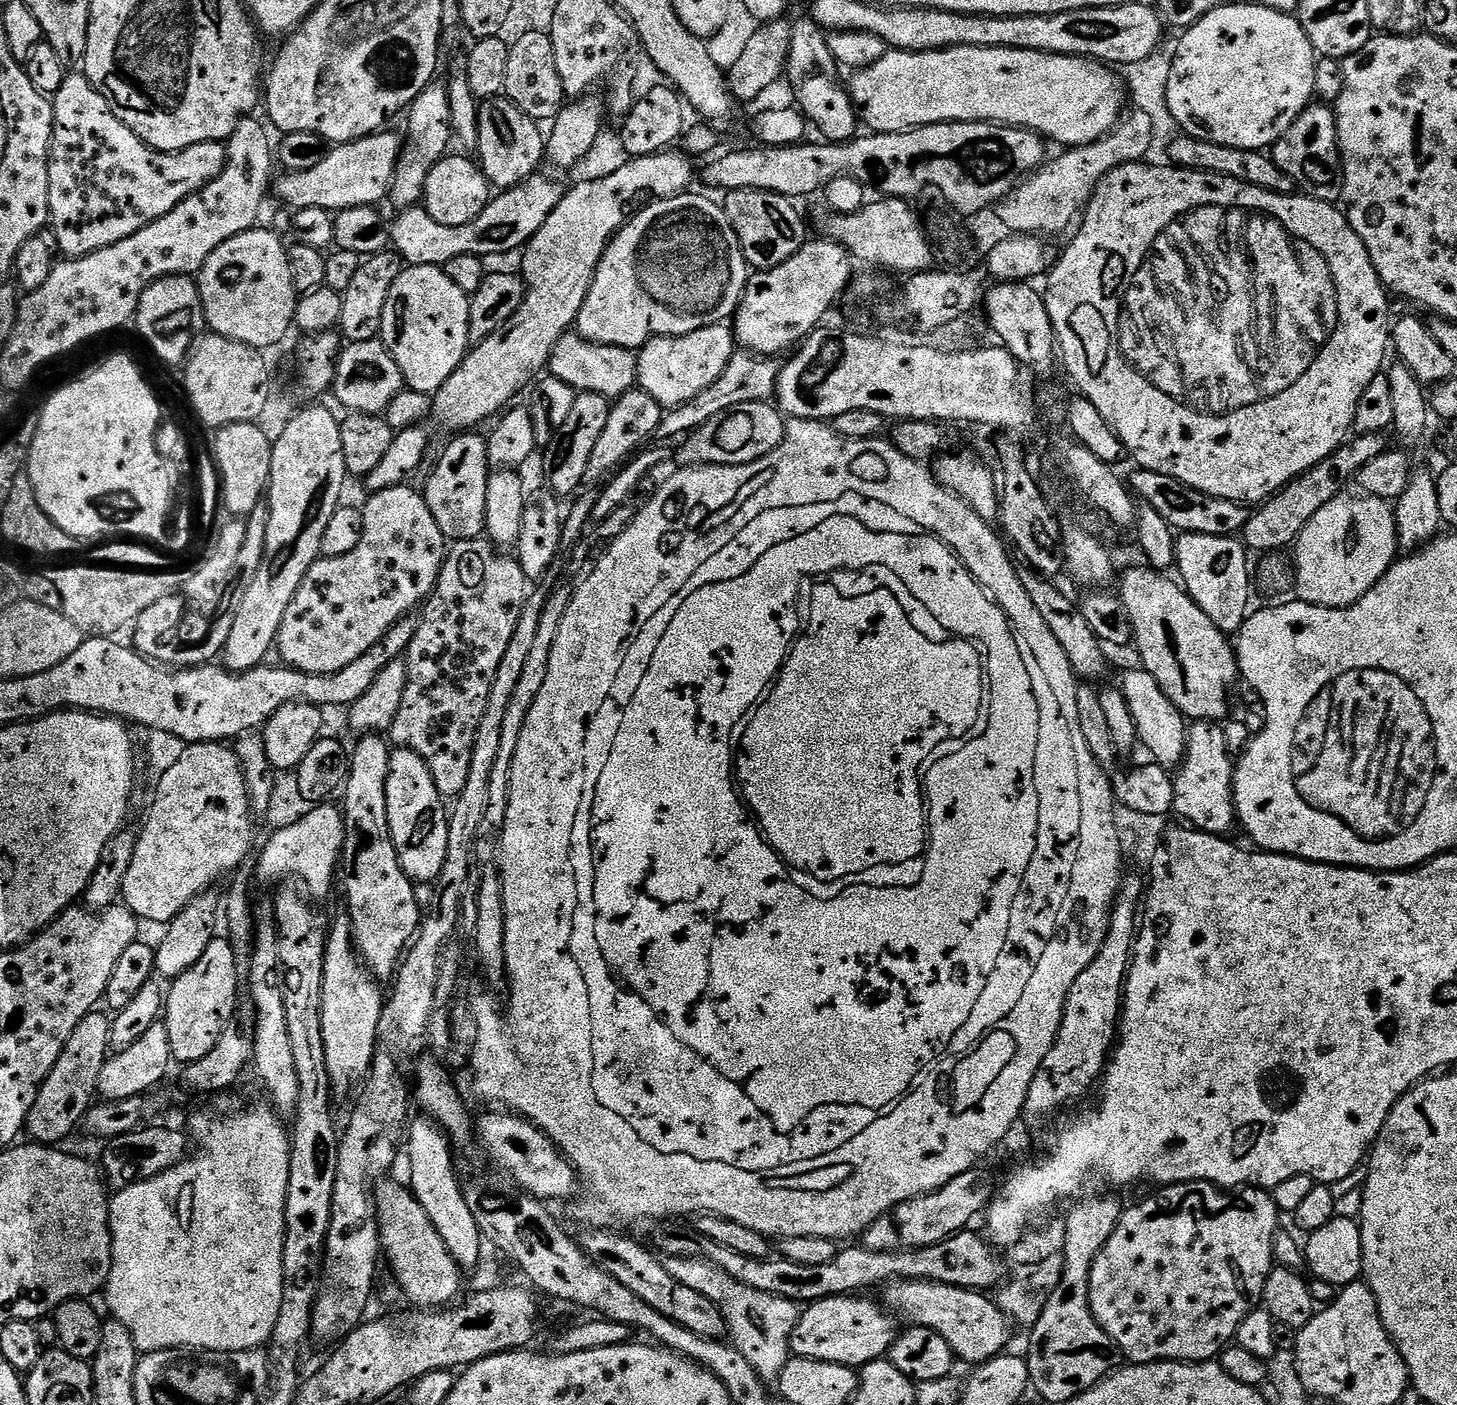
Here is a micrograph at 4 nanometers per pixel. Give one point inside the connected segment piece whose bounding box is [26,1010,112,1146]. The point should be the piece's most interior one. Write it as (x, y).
(64, 1099)

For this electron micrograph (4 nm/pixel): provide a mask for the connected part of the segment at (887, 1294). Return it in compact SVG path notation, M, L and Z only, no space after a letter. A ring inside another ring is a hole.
M894 1280L883 1285L883 1292L882 1304L887 1311L899 1313L901 1317L904 1315L909 1325L942 1334L942 1338L950 1342L952 1353L971 1366L985 1364L1001 1355L1014 1331L1008 1316L998 1307L995 1299L980 1290L955 1288L939 1284L937 1280Z

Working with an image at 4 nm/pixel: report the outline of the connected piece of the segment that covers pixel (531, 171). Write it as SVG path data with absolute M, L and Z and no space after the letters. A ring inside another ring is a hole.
M507 98L485 100L480 104L478 163L493 189L514 188L541 171L546 160L546 136L543 131L540 133L540 128L537 121L522 114Z

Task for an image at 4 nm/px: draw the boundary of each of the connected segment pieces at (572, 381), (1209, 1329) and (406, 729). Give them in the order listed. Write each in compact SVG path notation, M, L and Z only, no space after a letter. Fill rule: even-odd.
M569 334L558 342L558 346L554 346L552 356L548 359L547 371L554 378L566 382L566 386L575 388L577 393L593 392L615 398L637 387L636 358L637 353L633 349L595 344L578 334Z
M1191 1180L1185 1184L1170 1184L1159 1189L1157 1196L1136 1204L1133 1208L1125 1207L1120 1213L1120 1221L1110 1234L1110 1242L1102 1246L1090 1274L1090 1306L1097 1322L1110 1334L1121 1352L1132 1364L1154 1364L1158 1360L1178 1360L1181 1362L1212 1362L1225 1348L1236 1339L1238 1326L1250 1314L1253 1308L1263 1301L1266 1278L1274 1267L1272 1247L1276 1244L1276 1227L1280 1224L1282 1213L1265 1189L1251 1186L1239 1190L1217 1188L1208 1180Z
M487 538L458 540L447 549L436 588L423 605L422 613L424 612L424 616L421 615L419 617L420 625L406 653L406 663L408 666L406 694L402 694L402 706L398 710L398 718L394 718L392 723L390 740L395 747L409 748L423 758L426 766L430 766L430 774L434 778L434 786L438 786L441 796L445 798L460 796L462 789L466 786L466 782L470 779L470 762L472 761L474 742L478 734L478 726L482 722L482 714L486 714L486 702L490 698L490 690L494 686L494 674L498 674L498 666L506 655L506 646L510 646L510 638L514 638L514 630L518 630L518 618L522 618L522 610L526 606L529 595L530 581L526 578L526 574L522 574L522 566L515 558L505 554Z

